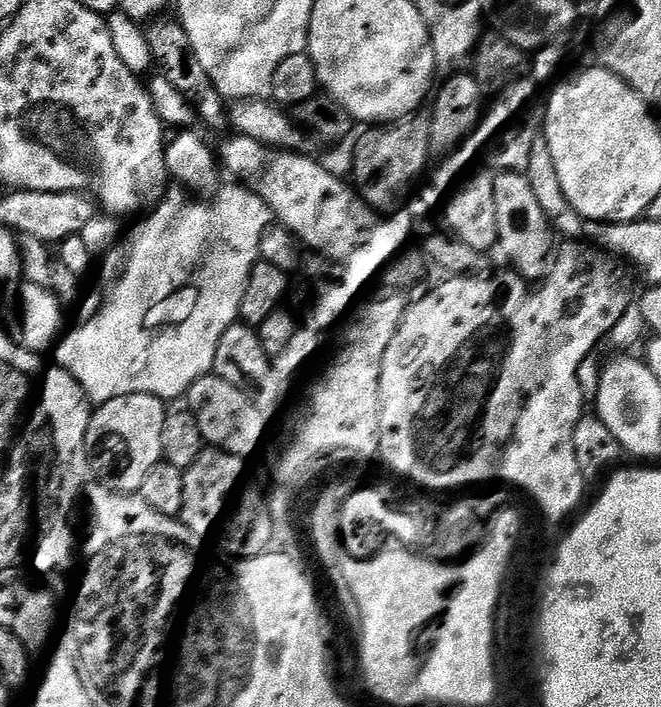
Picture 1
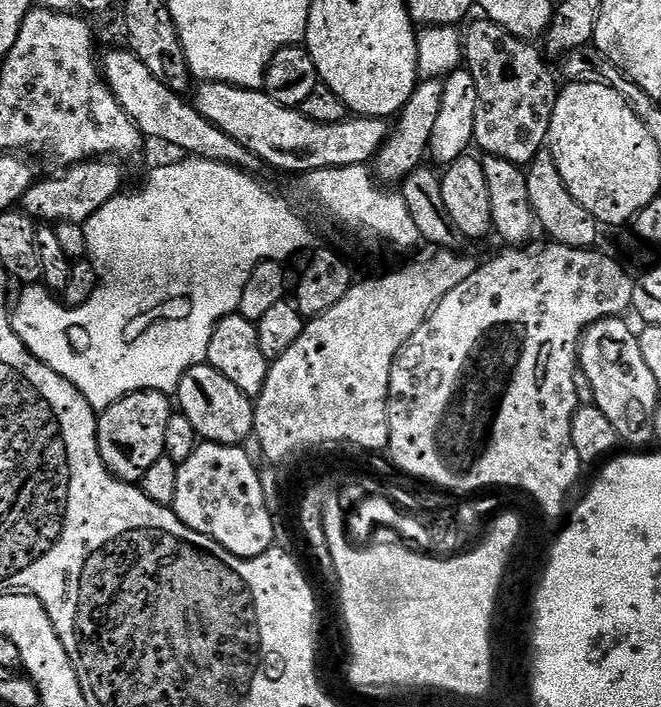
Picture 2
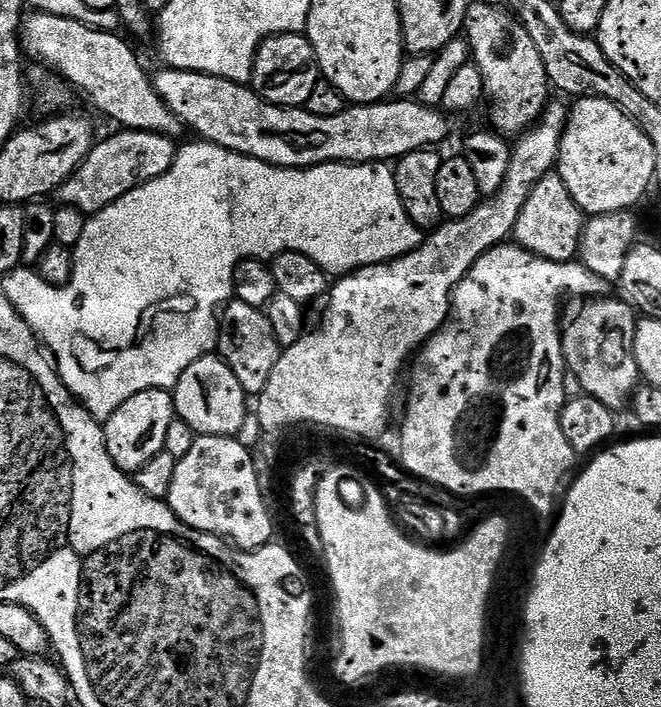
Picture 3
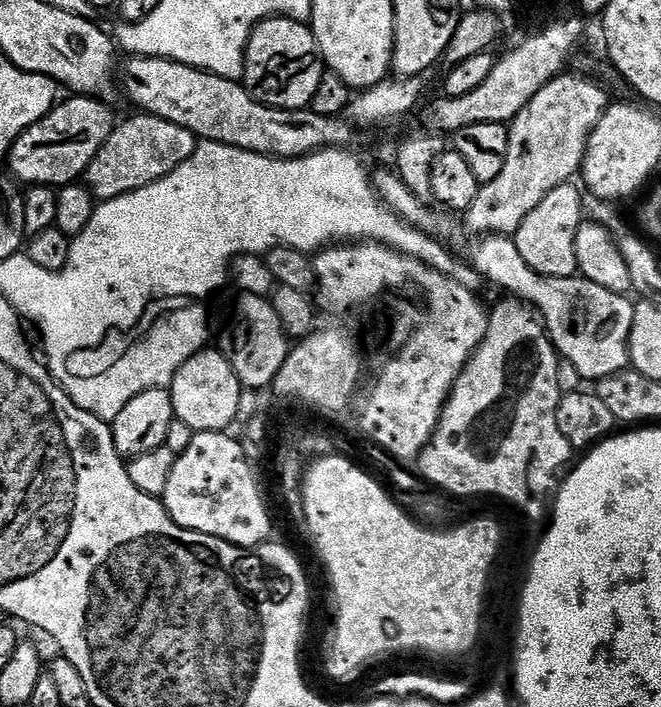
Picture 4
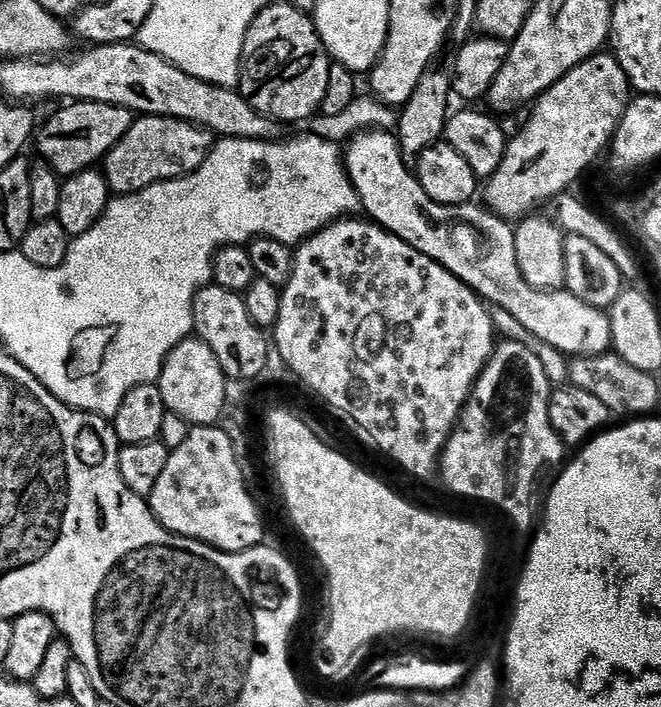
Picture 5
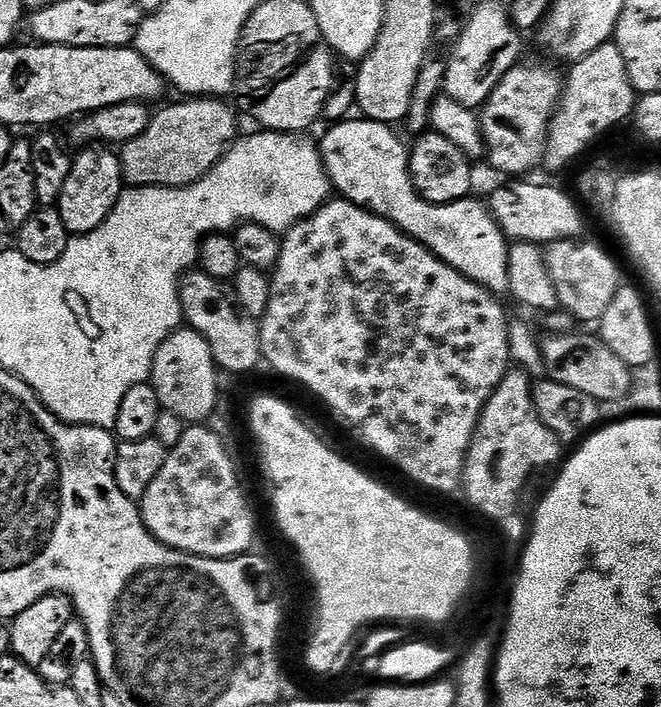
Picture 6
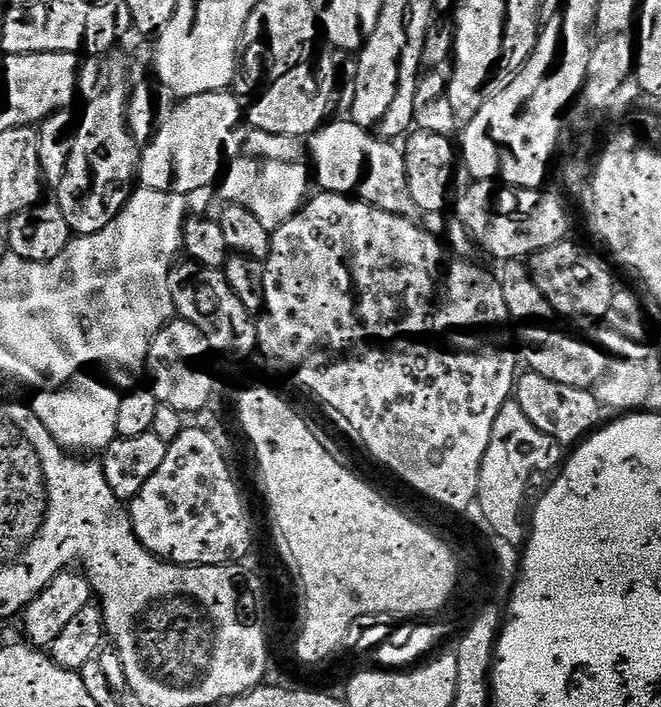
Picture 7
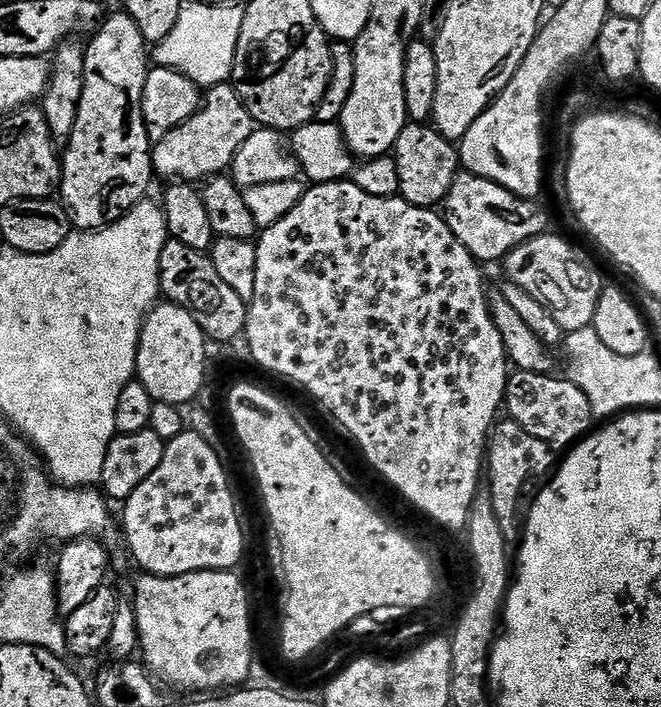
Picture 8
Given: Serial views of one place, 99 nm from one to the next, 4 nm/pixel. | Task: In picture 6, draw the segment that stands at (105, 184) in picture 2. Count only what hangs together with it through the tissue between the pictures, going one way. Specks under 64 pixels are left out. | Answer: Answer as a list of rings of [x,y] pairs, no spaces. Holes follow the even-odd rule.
[[[184,98],[181,104],[172,104],[153,115],[143,125],[138,138],[126,142],[118,152],[125,185],[137,188],[185,188],[202,177],[224,157],[230,145],[237,139],[236,116],[238,112],[220,98]]]

